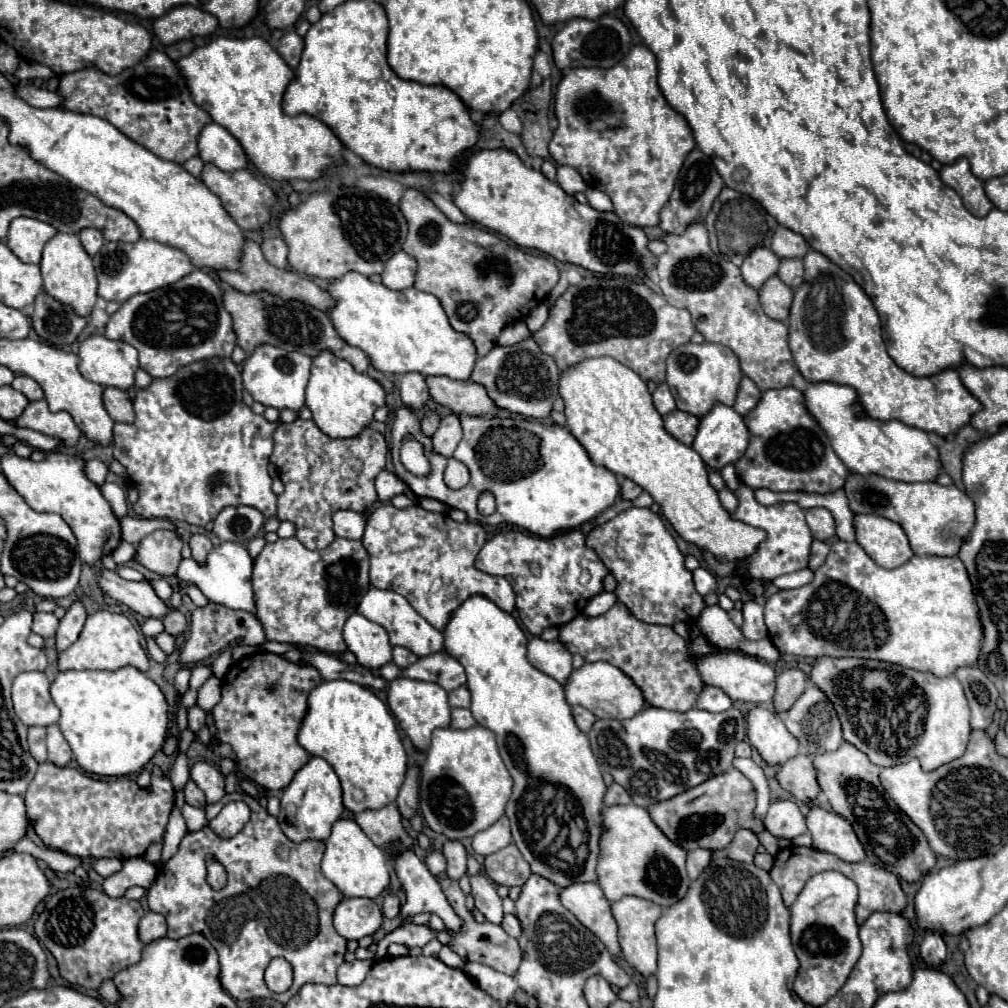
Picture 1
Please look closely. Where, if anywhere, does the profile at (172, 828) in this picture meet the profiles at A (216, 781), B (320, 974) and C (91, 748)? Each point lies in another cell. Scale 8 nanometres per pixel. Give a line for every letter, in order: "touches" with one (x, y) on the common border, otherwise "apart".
A: apart
B: touches (176, 850)
C: apart

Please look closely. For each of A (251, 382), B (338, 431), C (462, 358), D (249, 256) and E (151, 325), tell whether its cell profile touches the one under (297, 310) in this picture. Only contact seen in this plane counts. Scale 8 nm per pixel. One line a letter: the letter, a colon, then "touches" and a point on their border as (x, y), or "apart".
A: touches (280, 347)
B: touches (341, 358)
C: touches (345, 341)
D: touches (282, 297)
E: touches (230, 317)

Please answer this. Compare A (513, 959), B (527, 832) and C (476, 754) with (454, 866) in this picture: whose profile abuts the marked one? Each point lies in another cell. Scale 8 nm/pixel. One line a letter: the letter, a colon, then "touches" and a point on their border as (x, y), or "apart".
A: touches (452, 879)
B: apart
C: touches (456, 839)

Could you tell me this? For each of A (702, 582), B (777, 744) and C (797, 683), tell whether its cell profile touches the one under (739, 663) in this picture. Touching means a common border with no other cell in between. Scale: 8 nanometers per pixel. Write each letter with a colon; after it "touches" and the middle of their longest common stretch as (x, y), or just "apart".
A: apart
B: touches (759, 704)
C: touches (775, 688)

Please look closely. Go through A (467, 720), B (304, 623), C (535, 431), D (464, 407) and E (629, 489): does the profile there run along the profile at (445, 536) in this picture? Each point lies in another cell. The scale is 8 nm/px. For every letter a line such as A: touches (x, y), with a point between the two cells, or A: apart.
A: apart
B: touches (369, 560)
C: touches (476, 521)
D: apart
E: apart

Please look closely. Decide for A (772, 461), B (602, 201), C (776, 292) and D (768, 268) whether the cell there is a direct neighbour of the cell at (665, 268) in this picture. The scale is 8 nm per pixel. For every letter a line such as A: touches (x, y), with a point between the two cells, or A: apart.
A: touches (776, 388)
B: apart
C: touches (764, 311)
D: touches (744, 279)

